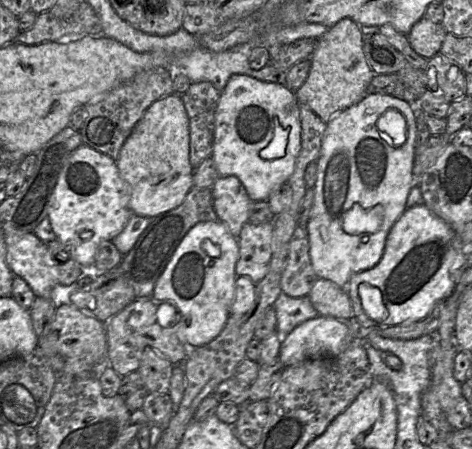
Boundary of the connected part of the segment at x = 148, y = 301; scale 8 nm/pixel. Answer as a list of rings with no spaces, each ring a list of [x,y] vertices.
[[[152,297],[136,298],[106,323],[108,340],[106,363],[121,377],[138,370],[142,353],[147,347],[153,348],[174,365],[183,364],[186,360],[189,348],[177,336],[177,312],[173,327],[166,329],[157,319],[160,303]]]

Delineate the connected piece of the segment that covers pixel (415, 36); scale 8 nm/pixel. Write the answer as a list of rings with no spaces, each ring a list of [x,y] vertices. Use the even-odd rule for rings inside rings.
[[[423,17],[406,36],[416,53],[428,60],[439,53],[446,34],[441,23],[434,23]]]

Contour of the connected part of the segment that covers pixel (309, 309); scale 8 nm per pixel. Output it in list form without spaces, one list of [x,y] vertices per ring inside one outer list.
[[[281,292],[273,308],[277,316],[277,332],[282,337],[303,322],[320,316],[308,296],[294,298]]]

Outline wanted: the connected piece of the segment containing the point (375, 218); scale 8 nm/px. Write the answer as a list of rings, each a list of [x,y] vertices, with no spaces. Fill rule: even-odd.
[[[354,204],[343,217],[342,228],[350,235],[372,234],[377,232],[383,222],[384,207],[377,204],[370,209]]]

